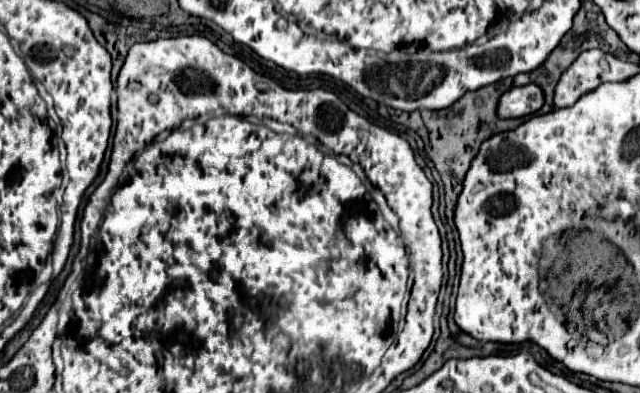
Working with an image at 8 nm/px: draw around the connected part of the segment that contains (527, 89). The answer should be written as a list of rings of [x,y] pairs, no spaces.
[[[525,85],[525,87],[513,87],[509,89],[497,107],[497,113],[501,119],[515,119],[515,117],[527,117],[533,115],[543,107],[545,95],[543,89],[537,85]]]

